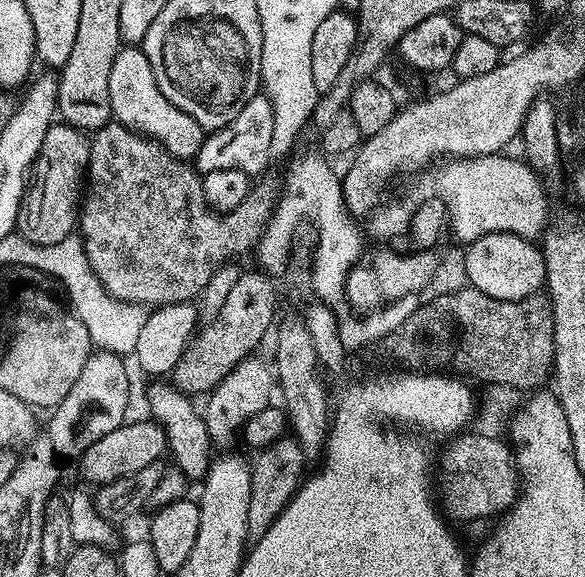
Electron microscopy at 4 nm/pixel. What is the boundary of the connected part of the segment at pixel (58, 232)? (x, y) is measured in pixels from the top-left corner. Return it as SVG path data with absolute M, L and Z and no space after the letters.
M64 122L49 125L35 161L29 190L18 212L22 234L35 246L50 246L71 237L79 215L90 152L89 137Z

